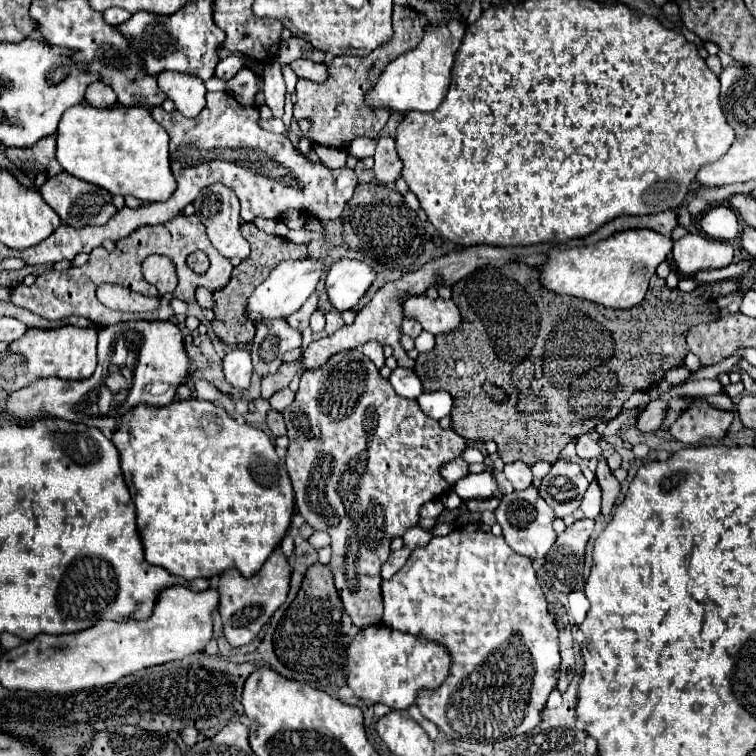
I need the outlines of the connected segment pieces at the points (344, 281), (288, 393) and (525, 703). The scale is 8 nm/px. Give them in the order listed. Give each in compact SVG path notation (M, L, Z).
M338 260L332 264L326 290L336 310L352 310L376 280L376 270L360 260Z
M282 388L280 392L276 392L268 402L270 402L270 406L272 406L272 410L278 410L278 412L282 412L290 402L294 400L294 392L290 390L290 388Z
M472 522L444 538L432 538L428 546L414 550L408 562L390 580L382 582L382 602L382 622L386 626L442 642L452 654L452 670L444 686L432 694L420 694L416 700L422 714L444 734L454 740L482 742L482 730L490 730L488 742L494 742L530 732L538 726L548 694L558 684L558 628L548 612L548 602L536 580L532 560L516 554L504 538L490 532L490 526Z

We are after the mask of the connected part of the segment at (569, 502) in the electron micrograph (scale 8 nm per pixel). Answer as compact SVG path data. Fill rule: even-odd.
M554 462L550 474L540 482L540 496L552 506L558 518L566 518L578 512L584 492L588 488L580 466L576 462Z

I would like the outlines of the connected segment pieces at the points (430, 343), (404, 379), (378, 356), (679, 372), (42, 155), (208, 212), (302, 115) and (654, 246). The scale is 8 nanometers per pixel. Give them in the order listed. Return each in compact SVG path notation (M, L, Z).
M422 332L416 338L416 350L418 352L430 352L434 348L434 336L430 332Z
M396 368L392 370L390 374L390 384L392 388L396 390L396 394L400 394L402 398L410 398L410 400L416 400L422 392L422 382L420 378L414 374L414 370L410 368Z
M370 340L368 344L362 346L362 352L364 352L364 354L366 354L378 368L384 366L384 352L382 352L382 344L380 344L380 342Z
M678 366L678 368L672 368L672 370L668 370L666 374L664 374L664 380L668 382L668 384L672 384L672 386L682 386L688 378L690 378L690 370L688 370L688 366Z
M56 136L42 138L30 148L8 148L6 156L40 188L46 180L58 176L64 168L58 164L56 156Z
M210 184L198 194L198 198L192 204L196 208L196 216L204 222L204 226L208 230L210 242L216 246L216 250L222 256L226 256L230 260L244 260L244 258L248 258L250 244L242 238L240 222L238 222L240 220L240 214L238 214L240 212L240 204L238 204L236 194L228 186L224 186L224 184Z
M394 6L394 36L390 42L378 46L368 56L336 56L328 66L328 80L324 84L316 84L310 80L300 78L296 84L296 100L294 100L294 120L312 120L312 126L306 134L308 140L316 142L318 146L328 148L342 148L346 150L350 142L358 136L366 136L376 140L382 132L388 112L386 110L368 110L364 106L364 94L376 84L376 78L384 72L386 64L398 58L400 54L412 50L420 44L424 36L424 28L420 18L414 10L404 6Z
M626 230L590 246L550 250L548 264L540 268L542 284L556 294L584 298L606 308L632 308L644 300L648 280L656 274L658 264L664 262L670 252L672 238L656 234L654 230Z

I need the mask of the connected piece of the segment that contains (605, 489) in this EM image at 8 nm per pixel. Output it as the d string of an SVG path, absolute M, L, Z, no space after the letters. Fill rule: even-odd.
M602 458L598 462L598 468L596 468L596 478L598 478L598 484L602 488L602 514L608 516L618 494L620 494L620 482L614 478L612 470L608 468L606 464L606 458Z

